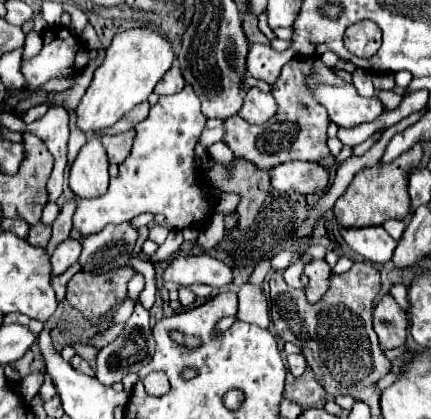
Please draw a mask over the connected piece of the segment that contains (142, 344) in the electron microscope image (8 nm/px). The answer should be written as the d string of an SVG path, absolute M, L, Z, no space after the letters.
M136 274L128 282L128 298L134 302L134 312L132 312L130 320L126 322L124 330L120 332L120 336L112 344L108 344L106 348L102 348L98 352L98 358L96 358L96 378L104 386L112 386L114 382L122 382L122 378L126 374L138 372L138 366L144 366L154 356L154 340L152 340L152 334L150 334L150 326L148 326L150 310L144 308L142 302L140 302L140 292L142 290L144 290L144 276Z

